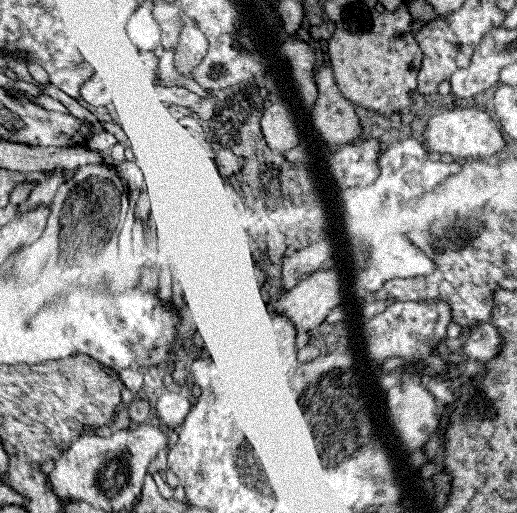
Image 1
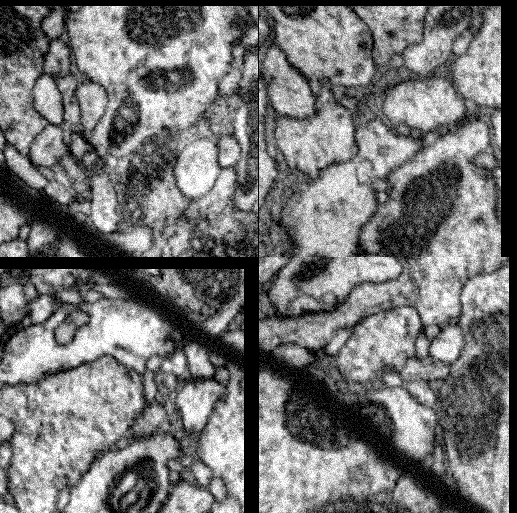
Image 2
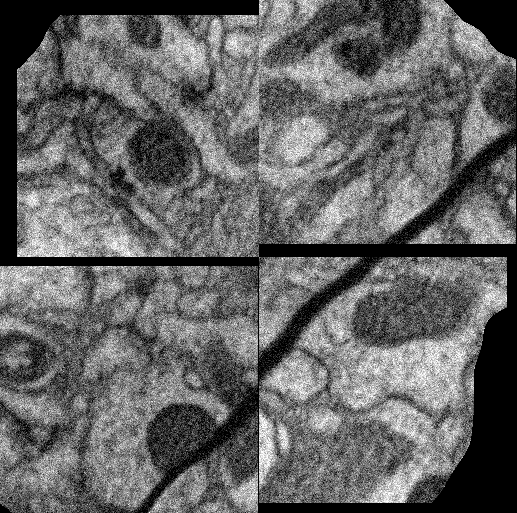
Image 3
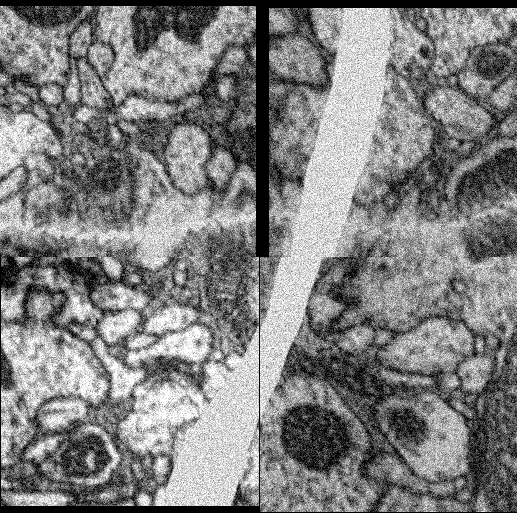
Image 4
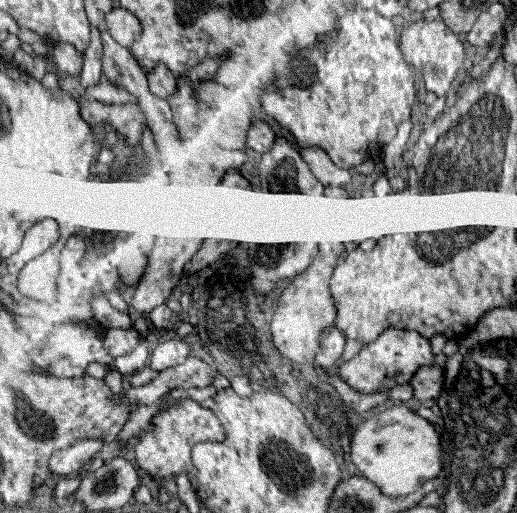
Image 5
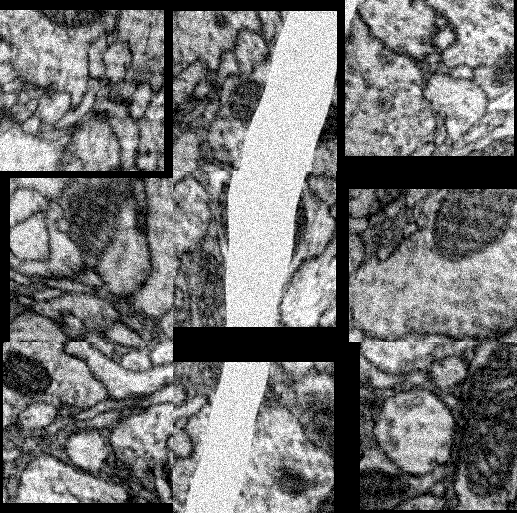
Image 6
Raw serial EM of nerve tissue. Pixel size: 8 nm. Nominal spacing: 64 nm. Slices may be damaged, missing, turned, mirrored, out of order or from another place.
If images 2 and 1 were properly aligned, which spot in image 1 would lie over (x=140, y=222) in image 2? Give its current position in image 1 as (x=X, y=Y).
(x=219, y=147)

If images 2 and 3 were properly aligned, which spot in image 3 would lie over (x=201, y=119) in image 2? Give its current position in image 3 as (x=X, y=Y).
(x=341, y=105)

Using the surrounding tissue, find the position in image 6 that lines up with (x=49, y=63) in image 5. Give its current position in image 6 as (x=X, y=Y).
(x=42, y=110)

